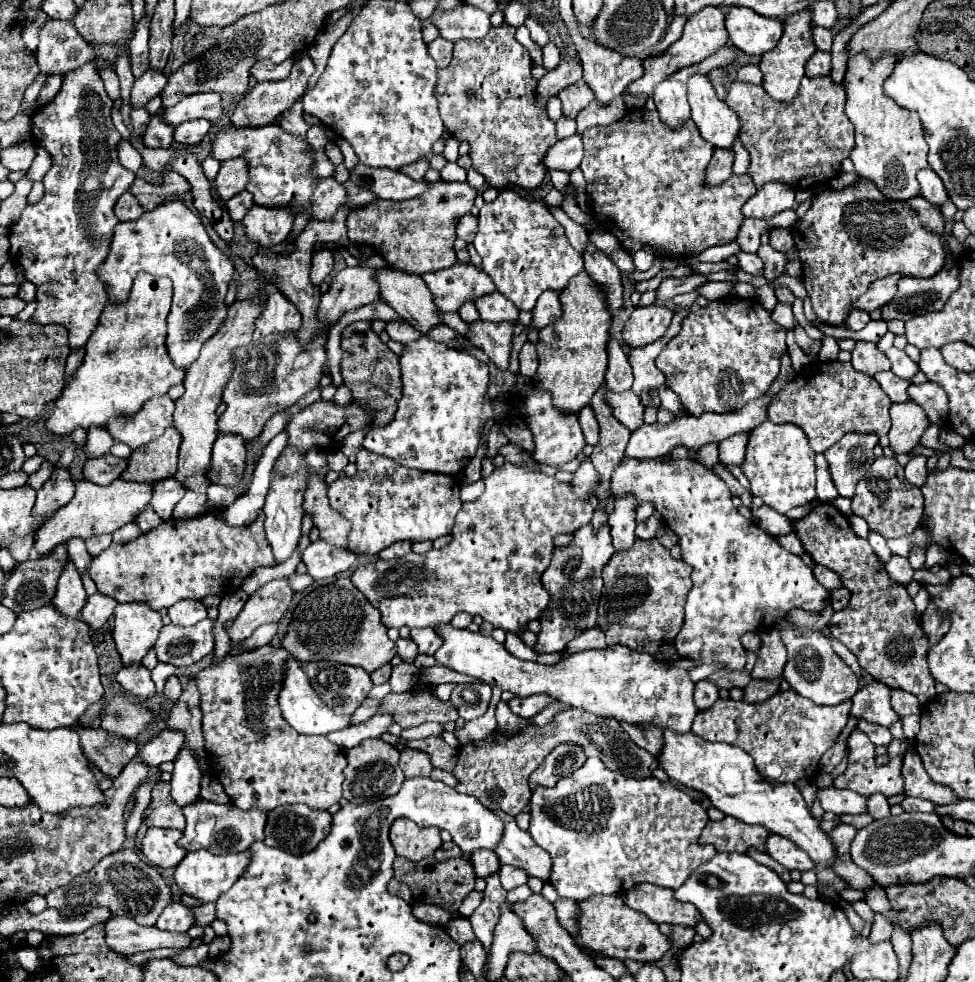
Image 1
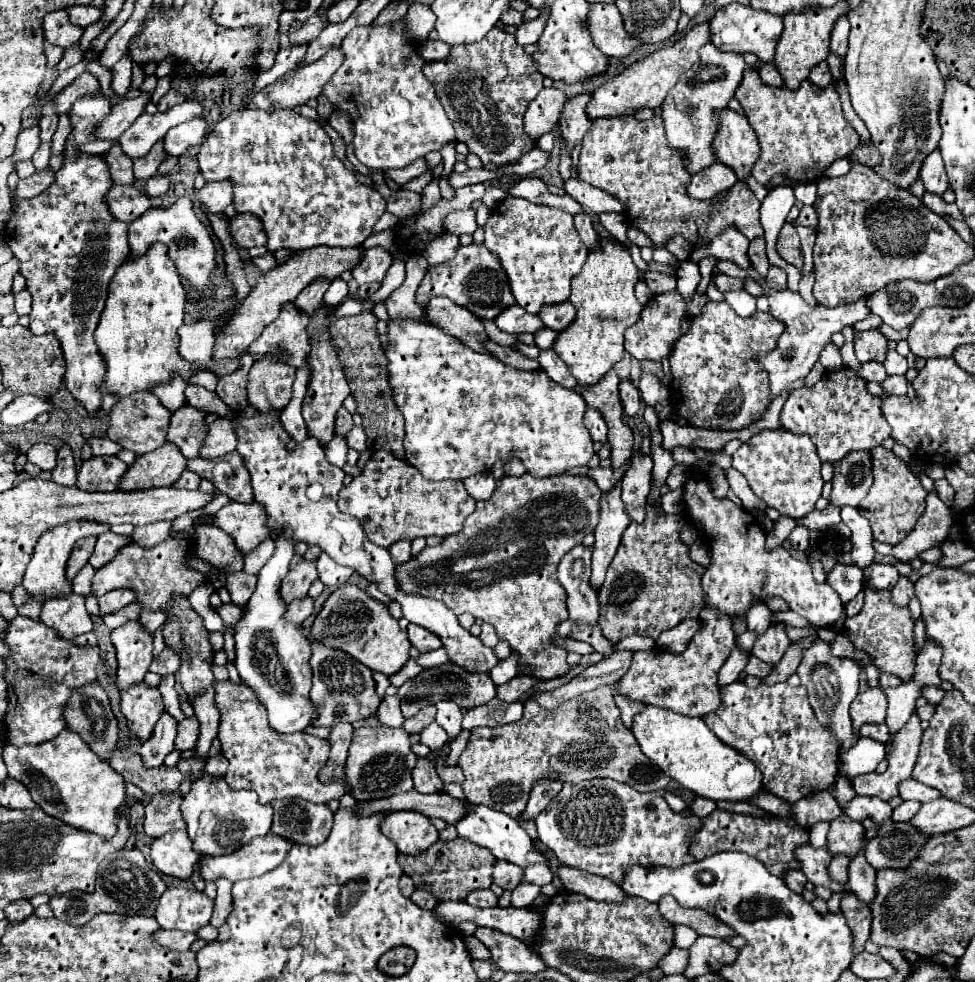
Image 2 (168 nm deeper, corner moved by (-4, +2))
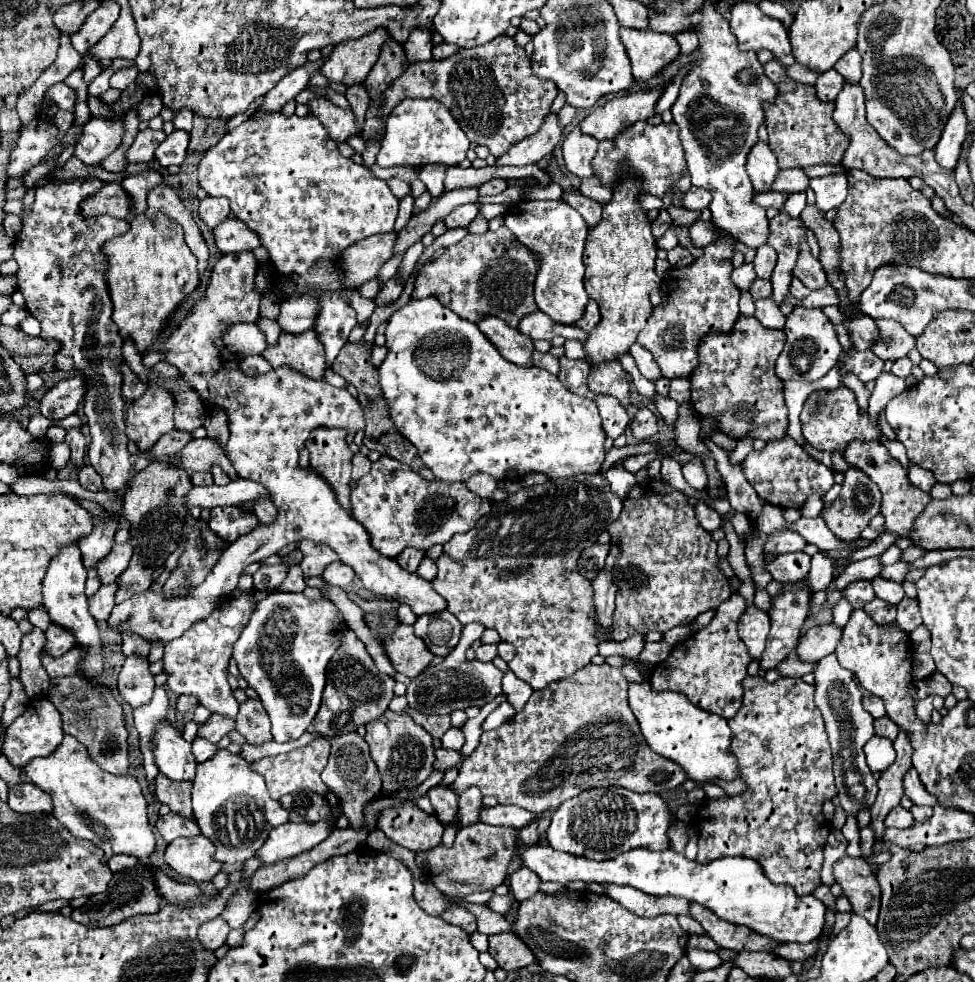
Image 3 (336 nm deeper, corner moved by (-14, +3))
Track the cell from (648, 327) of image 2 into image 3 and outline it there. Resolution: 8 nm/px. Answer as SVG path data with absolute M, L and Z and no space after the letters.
M716 229L718 241L704 247L704 255L694 263L670 271L660 285L662 303L654 307L646 327L638 335L638 343L646 347L666 379L690 379L698 367L698 341L710 333L730 333L740 317L740 289L732 281L732 255L736 239L724 229Z

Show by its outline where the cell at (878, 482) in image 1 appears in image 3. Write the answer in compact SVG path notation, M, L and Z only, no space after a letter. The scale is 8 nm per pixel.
M850 441L850 445L846 445L846 449L844 449L844 459L850 467L864 471L880 487L882 515L886 517L888 531L894 531L900 537L906 537L912 531L912 523L914 523L916 515L922 513L922 509L930 503L932 497L914 485L908 487L906 471L902 469L902 465L894 457L890 457L888 449L880 441Z

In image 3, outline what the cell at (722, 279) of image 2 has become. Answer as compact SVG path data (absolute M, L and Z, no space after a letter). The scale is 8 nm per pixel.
M756 279L756 281L752 283L752 287L750 287L750 293L752 293L754 299L770 297L770 293L772 293L772 285L770 285L770 281L766 281L766 279Z

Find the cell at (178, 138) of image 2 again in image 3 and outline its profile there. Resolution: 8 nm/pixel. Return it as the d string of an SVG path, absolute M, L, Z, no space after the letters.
M174 131L170 133L156 149L156 161L162 167L170 167L170 165L182 165L184 157L186 157L186 149L188 149L188 141L190 135L184 131Z

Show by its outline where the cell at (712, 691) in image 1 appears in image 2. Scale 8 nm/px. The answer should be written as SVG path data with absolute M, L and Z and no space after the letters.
M738 648L732 650L732 654L728 656L728 660L724 662L724 666L720 668L720 674L718 674L718 682L720 682L720 688L722 686L728 686L732 682L736 682L746 666L746 660L748 660L748 654L740 652Z

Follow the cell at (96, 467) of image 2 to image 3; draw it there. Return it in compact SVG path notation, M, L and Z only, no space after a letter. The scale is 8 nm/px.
M84 465L78 473L78 481L84 489L88 491L102 491L102 477L90 467L90 465Z

